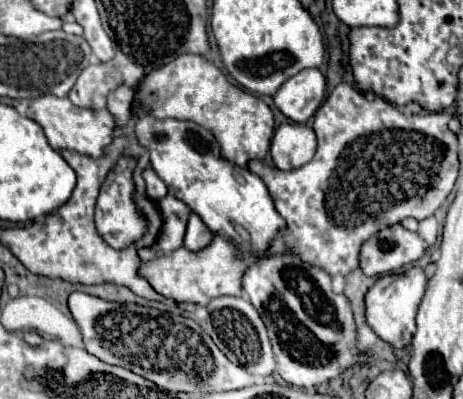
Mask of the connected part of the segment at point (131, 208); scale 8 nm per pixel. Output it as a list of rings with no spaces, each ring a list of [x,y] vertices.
[[[122,153],[118,157],[114,169],[108,173],[106,181],[102,183],[102,189],[100,189],[100,195],[98,195],[98,203],[96,203],[96,227],[98,227],[98,233],[102,235],[102,239],[110,247],[114,247],[114,249],[130,247],[132,243],[136,243],[138,239],[142,239],[146,235],[146,231],[148,231],[148,219],[140,211],[140,207],[136,207],[136,201],[134,201],[136,185],[134,185],[132,173],[136,169],[136,163],[138,163],[138,157]]]

